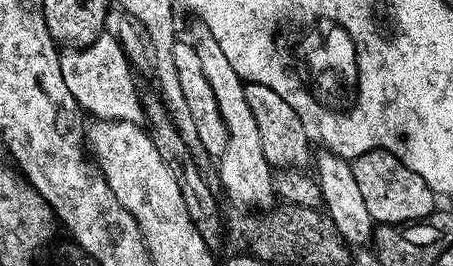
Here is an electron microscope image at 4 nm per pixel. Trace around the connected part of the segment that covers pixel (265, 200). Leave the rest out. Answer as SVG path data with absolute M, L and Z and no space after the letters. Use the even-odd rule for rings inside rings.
M198 22L192 23L189 40L194 44L201 68L204 70L205 79L217 98L221 118L228 128L228 146L223 156L218 157L219 180L227 191L229 199L238 207L248 210L266 210L276 203L276 177L273 167L266 160L265 153L261 150L260 131L257 130L256 119L252 110L249 110L248 99L245 98L245 81L239 77L237 70L233 70L229 58L217 46L217 38L209 34L205 25Z

